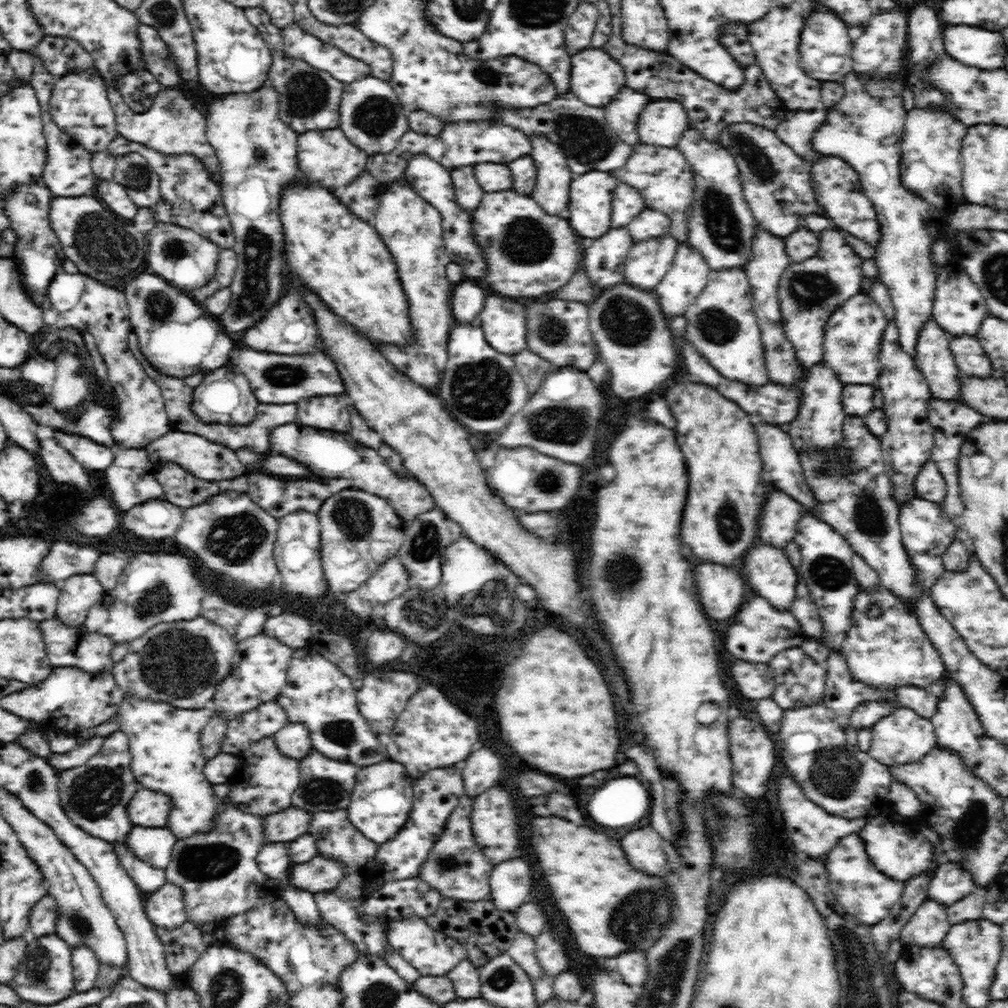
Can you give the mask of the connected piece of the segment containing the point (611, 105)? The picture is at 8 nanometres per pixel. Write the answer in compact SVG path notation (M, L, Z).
M627 87L621 88L614 100L610 99L604 106L605 123L614 131L614 134L626 144L639 143L637 133L638 115L643 106L653 99L642 93L632 92Z

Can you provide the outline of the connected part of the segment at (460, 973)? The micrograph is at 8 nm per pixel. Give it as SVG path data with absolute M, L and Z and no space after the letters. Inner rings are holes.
M461 960L443 976L451 980L455 999L471 1000L479 997L481 981L478 969L474 968L470 961Z

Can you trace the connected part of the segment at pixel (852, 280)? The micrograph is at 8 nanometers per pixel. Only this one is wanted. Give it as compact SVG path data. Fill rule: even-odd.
M836 229L817 234L820 248L816 256L800 263L790 263L781 272L778 282L778 304L785 339L793 345L801 366L801 380L822 362L823 328L828 317L843 302L861 293L863 259L847 244L845 237Z

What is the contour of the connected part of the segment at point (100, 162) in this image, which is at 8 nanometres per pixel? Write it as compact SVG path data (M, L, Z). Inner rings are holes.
M34 58L32 80L30 81L32 81L32 87L36 89L36 96L39 100L43 135L47 146L45 166L41 176L55 197L93 196L92 194L96 194L96 190L92 190L92 188L96 186L97 178L102 181L113 178L116 155L110 149L93 153L88 152L71 136L68 136L61 128L58 128L58 125L52 120L49 113L49 100L56 78L44 70L39 58Z

